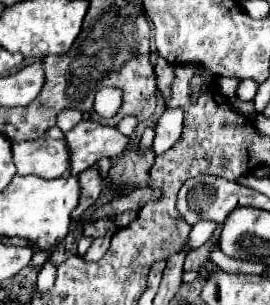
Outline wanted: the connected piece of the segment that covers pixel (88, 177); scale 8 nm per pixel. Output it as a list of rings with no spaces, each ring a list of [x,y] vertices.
[[[90,167],[88,171],[82,171],[78,175],[80,179],[80,187],[82,187],[82,195],[80,195],[80,205],[76,207],[76,211],[72,213],[72,219],[80,217],[100,195],[102,191],[102,185],[104,181],[100,179],[100,173],[98,173],[98,167]]]

